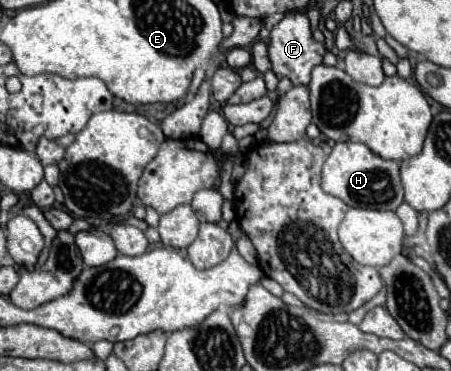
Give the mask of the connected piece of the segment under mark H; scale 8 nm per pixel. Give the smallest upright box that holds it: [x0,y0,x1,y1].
[322,140,404,210]

